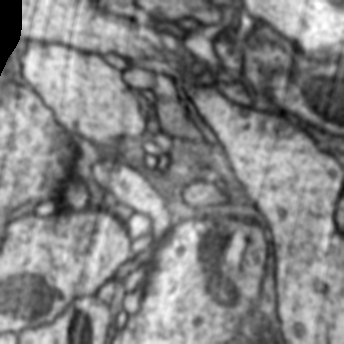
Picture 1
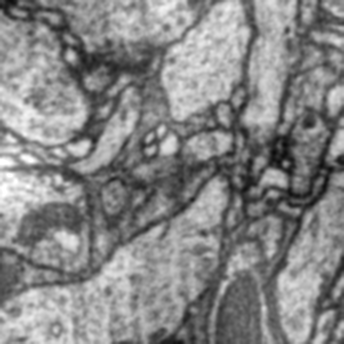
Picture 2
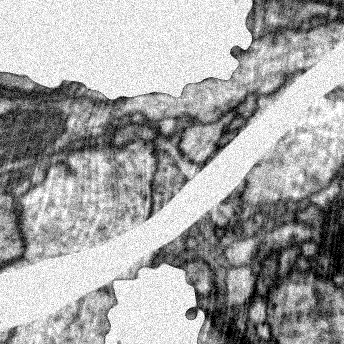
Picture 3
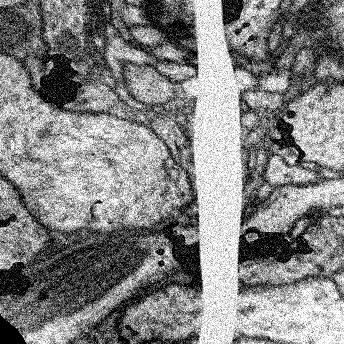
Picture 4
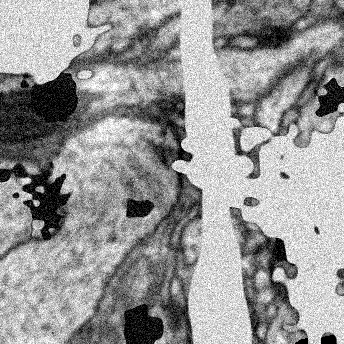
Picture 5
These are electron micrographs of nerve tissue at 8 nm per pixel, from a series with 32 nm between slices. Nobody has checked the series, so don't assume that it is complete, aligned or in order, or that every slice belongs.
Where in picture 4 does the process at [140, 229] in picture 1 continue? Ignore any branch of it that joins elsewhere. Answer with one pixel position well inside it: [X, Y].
[146, 36]

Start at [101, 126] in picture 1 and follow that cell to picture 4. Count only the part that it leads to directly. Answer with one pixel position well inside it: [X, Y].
[339, 134]

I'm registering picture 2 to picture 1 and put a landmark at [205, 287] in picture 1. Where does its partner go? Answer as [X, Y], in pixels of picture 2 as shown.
[31, 215]

